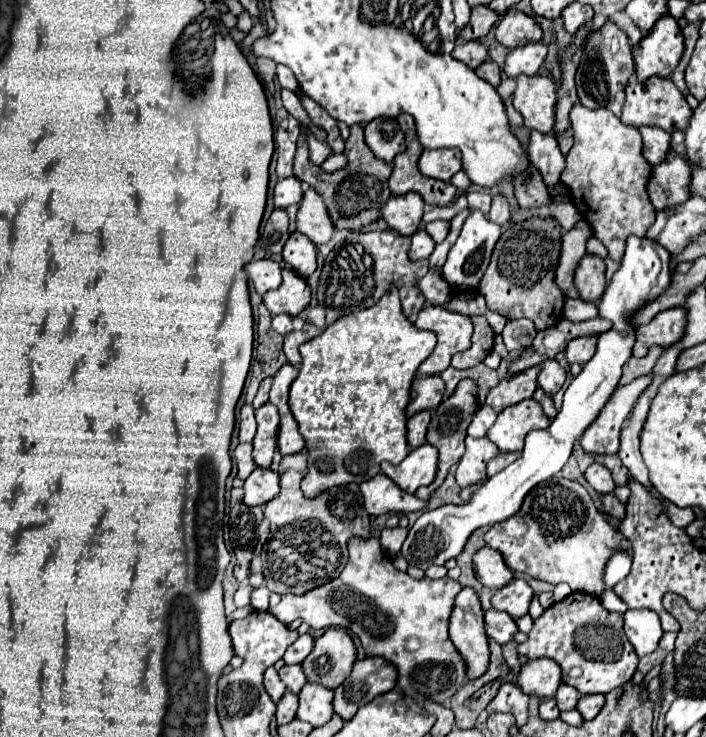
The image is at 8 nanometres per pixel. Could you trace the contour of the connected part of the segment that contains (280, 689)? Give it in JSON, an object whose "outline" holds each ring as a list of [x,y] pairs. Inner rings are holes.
{"outline":[[[268,668],[268,670],[264,672],[264,686],[266,686],[266,692],[270,694],[270,698],[272,698],[274,702],[278,702],[278,700],[284,696],[284,692],[286,692],[284,682],[278,678],[278,672],[276,672],[274,668]]]}

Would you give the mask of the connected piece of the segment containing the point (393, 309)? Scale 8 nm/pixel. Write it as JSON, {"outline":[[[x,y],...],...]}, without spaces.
{"outline":[[[392,288],[386,296],[382,296],[376,306],[360,310],[360,312],[352,312],[344,318],[338,318],[334,324],[326,326],[320,336],[316,336],[316,338],[312,338],[312,340],[308,340],[306,344],[300,346],[302,364],[300,364],[300,372],[298,372],[296,380],[290,386],[290,410],[296,418],[296,422],[298,422],[298,432],[302,434],[306,448],[308,448],[308,474],[302,480],[302,492],[304,492],[306,498],[314,498],[314,496],[318,496],[318,494],[322,494],[322,492],[326,492],[334,486],[342,486],[342,484],[350,484],[350,482],[360,484],[364,480],[370,480],[374,474],[380,472],[380,462],[384,462],[384,460],[388,460],[390,464],[400,464],[400,460],[410,452],[410,446],[406,442],[406,416],[404,416],[404,410],[406,410],[408,400],[410,400],[410,386],[412,386],[412,380],[414,380],[418,366],[426,360],[426,356],[430,356],[434,346],[436,346],[436,334],[426,332],[426,330],[418,330],[402,314],[396,288]]]}

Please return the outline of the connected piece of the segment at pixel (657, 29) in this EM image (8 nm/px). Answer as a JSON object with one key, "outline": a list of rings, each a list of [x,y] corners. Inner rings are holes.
{"outline":[[[664,14],[658,18],[654,28],[632,46],[632,58],[636,64],[638,80],[650,76],[668,78],[684,52],[684,38],[676,24],[676,18]]]}

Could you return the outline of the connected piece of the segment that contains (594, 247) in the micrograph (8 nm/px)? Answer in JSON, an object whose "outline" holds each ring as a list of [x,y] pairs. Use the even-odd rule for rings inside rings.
{"outline":[[[595,236],[589,238],[586,244],[586,252],[588,254],[600,256],[602,259],[605,259],[608,254],[605,246]]]}

